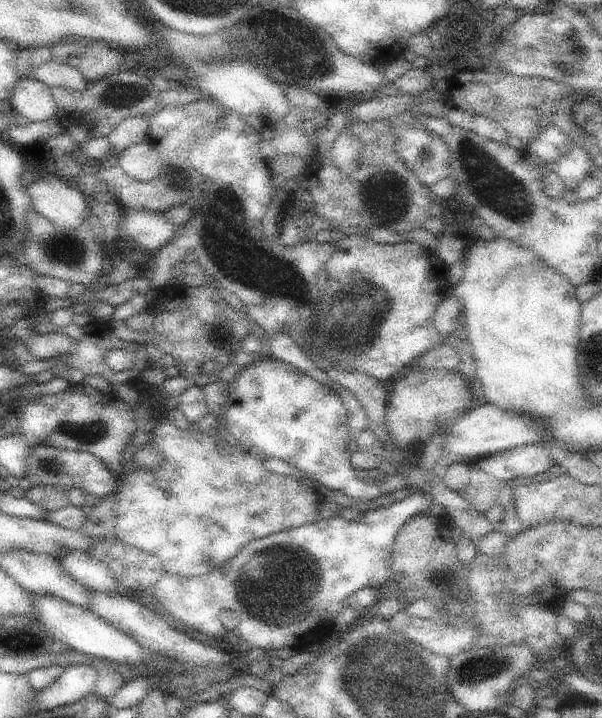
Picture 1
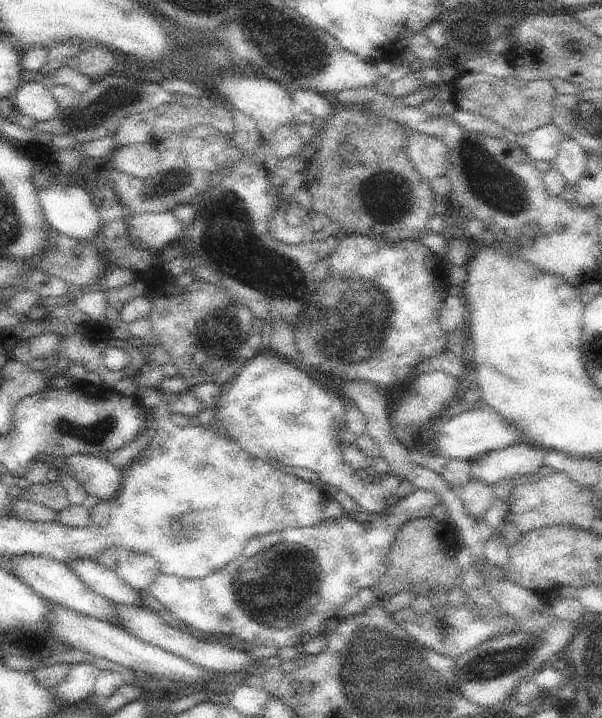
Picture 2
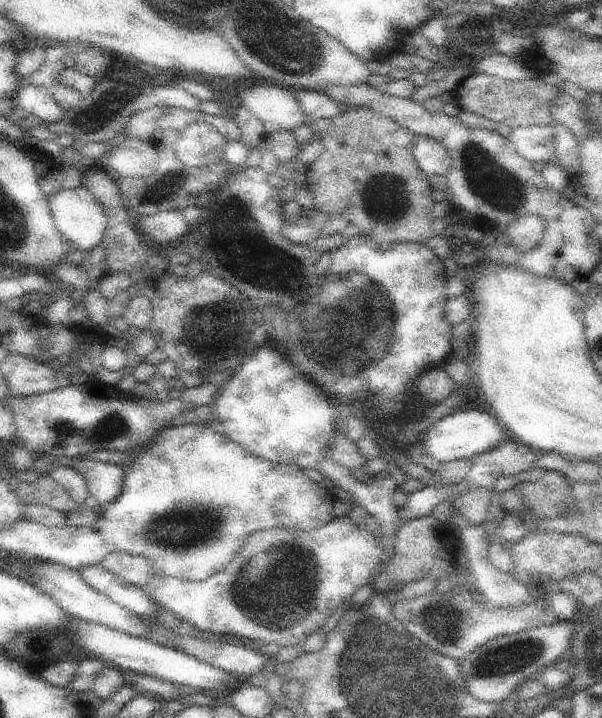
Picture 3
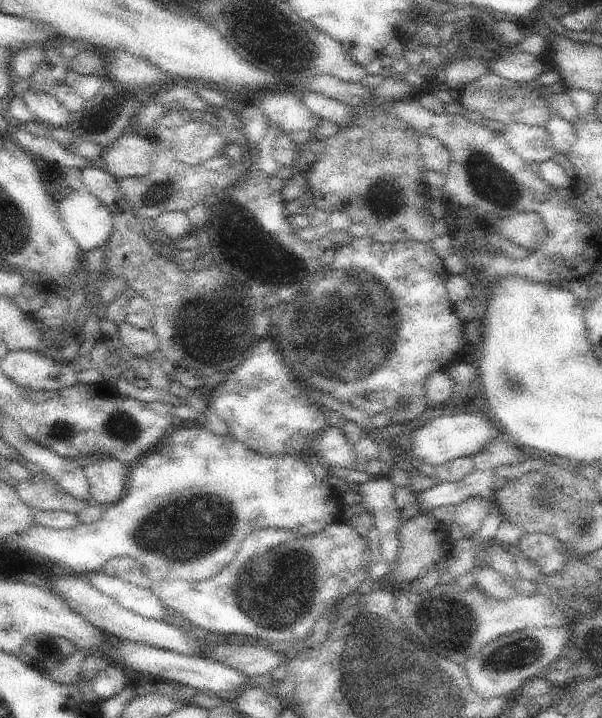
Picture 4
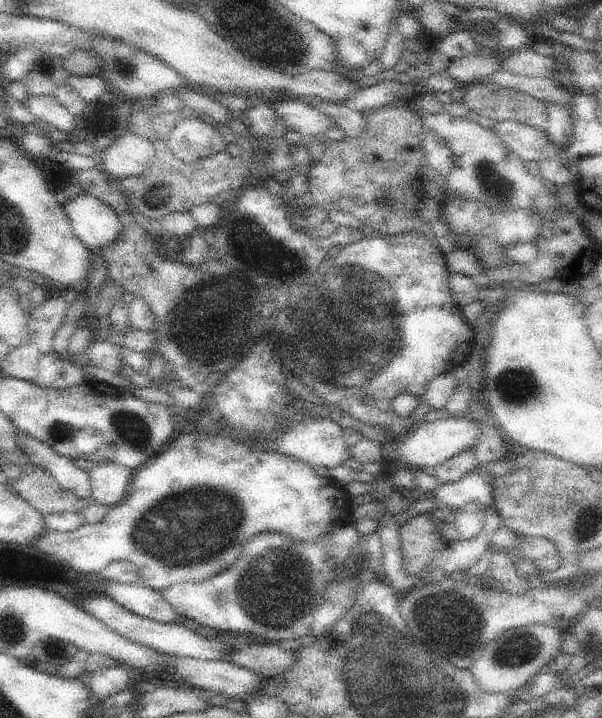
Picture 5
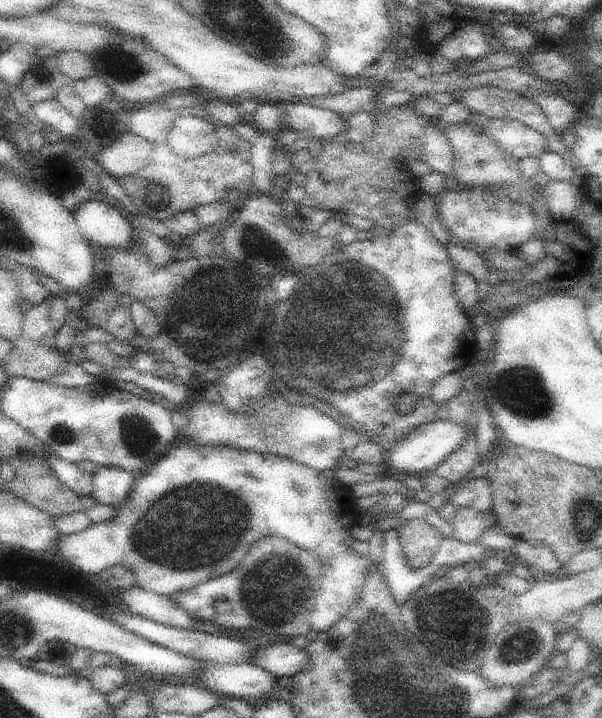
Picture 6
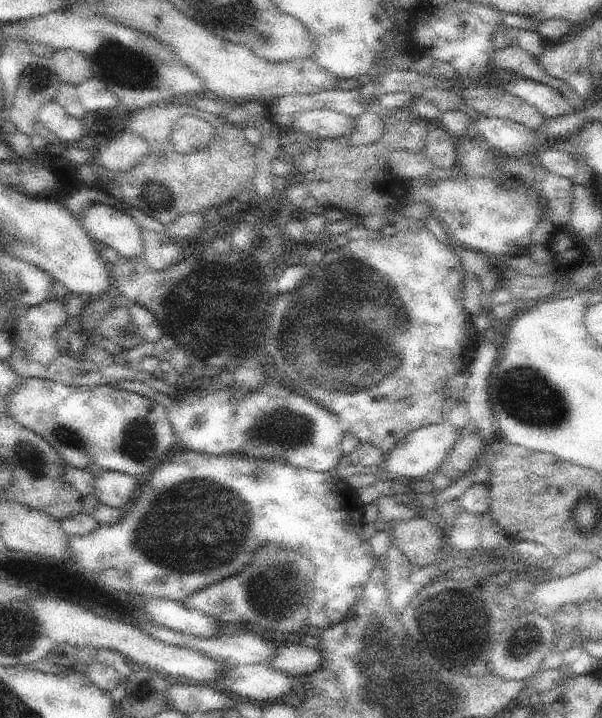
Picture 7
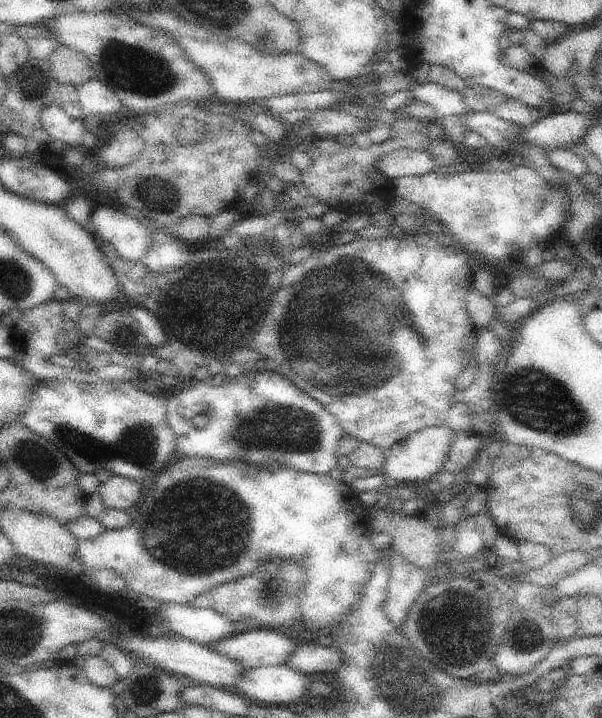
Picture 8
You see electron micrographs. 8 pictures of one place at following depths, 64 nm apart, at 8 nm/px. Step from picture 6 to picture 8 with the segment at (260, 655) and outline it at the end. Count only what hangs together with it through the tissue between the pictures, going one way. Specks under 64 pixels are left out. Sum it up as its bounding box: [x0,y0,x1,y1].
[287,644,345,674]

